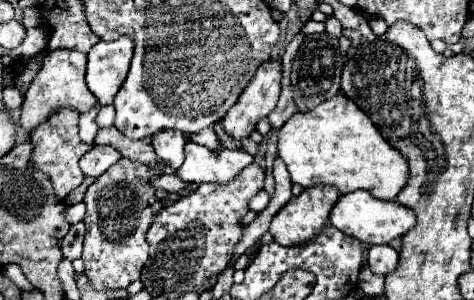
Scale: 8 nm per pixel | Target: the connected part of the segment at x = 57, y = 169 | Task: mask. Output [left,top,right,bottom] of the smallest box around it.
[29,108,91,202]

